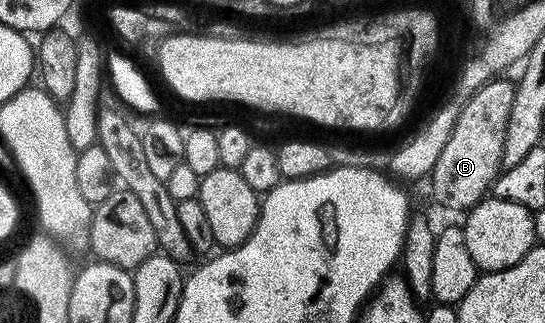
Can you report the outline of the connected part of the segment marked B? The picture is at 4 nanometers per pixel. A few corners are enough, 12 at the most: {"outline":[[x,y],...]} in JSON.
{"outline":[[515,85],[461,105],[428,177],[440,207],[487,199],[503,169]]}

